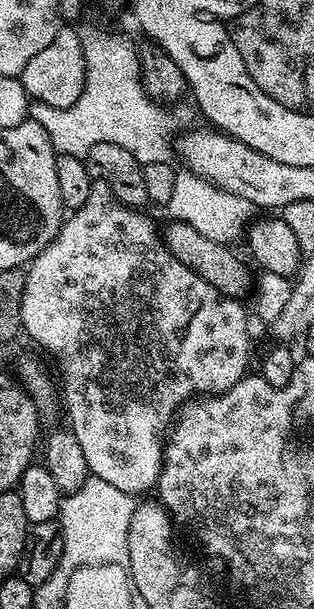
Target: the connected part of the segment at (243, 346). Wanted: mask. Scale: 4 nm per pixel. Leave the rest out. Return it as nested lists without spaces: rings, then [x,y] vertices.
[[[93,184],[90,199],[86,199],[86,203],[82,203],[82,207],[69,217],[72,218],[69,221],[67,218],[61,224],[56,237],[37,257],[32,258],[27,266],[26,291],[22,291],[22,329],[38,344],[60,357],[60,363],[64,367],[64,401],[68,404],[69,415],[72,416],[70,431],[82,446],[82,455],[86,455],[89,474],[110,483],[110,487],[118,487],[118,491],[139,495],[159,482],[160,468],[164,466],[166,438],[177,414],[197,395],[225,393],[245,376],[247,369],[244,368],[248,365],[248,317],[240,303],[224,296],[213,285],[206,283],[206,279],[202,279],[194,271],[190,271],[190,267],[179,262],[164,244],[161,230],[158,227],[156,230],[155,223],[144,211],[132,209],[114,199],[110,187]]]

